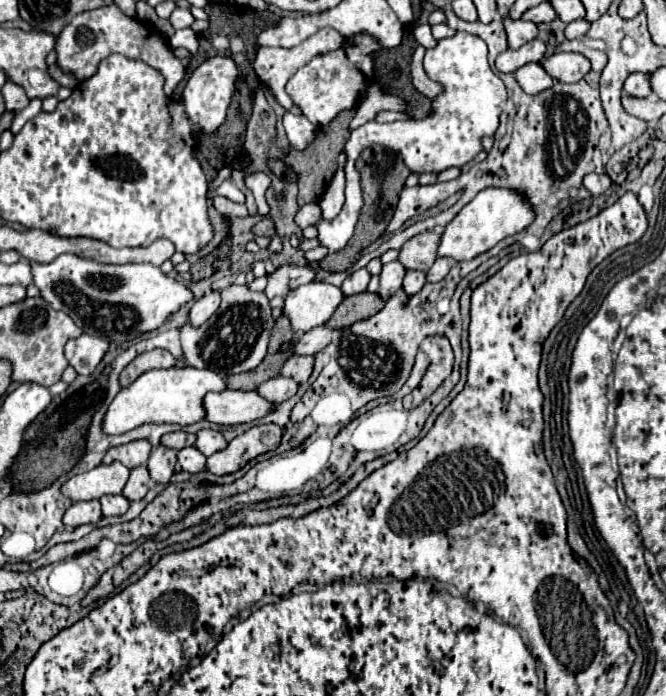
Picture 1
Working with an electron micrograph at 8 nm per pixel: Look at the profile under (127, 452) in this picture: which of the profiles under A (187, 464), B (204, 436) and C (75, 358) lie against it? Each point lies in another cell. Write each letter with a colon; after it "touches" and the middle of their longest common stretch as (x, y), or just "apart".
A: apart
B: apart
C: apart

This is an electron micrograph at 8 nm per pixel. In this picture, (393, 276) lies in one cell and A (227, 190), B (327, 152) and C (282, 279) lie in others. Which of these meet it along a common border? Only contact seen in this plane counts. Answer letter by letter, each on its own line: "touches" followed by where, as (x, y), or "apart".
A: apart
B: apart
C: apart

